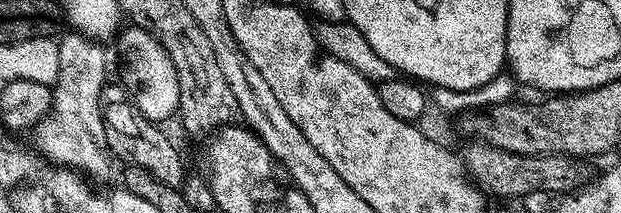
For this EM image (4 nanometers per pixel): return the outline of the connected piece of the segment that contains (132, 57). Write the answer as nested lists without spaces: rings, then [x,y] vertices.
[[[136,25],[129,29],[123,29],[117,39],[118,54],[122,57],[122,82],[130,89],[129,97],[137,110],[149,122],[162,124],[165,118],[178,114],[180,80],[176,80],[176,64],[172,64],[168,52],[150,31],[141,30]]]

